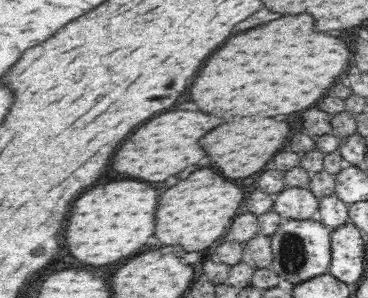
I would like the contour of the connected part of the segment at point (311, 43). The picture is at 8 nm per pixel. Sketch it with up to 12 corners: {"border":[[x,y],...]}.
{"border":[[283,16],[227,38],[189,98],[233,123],[313,106],[347,44]]}

